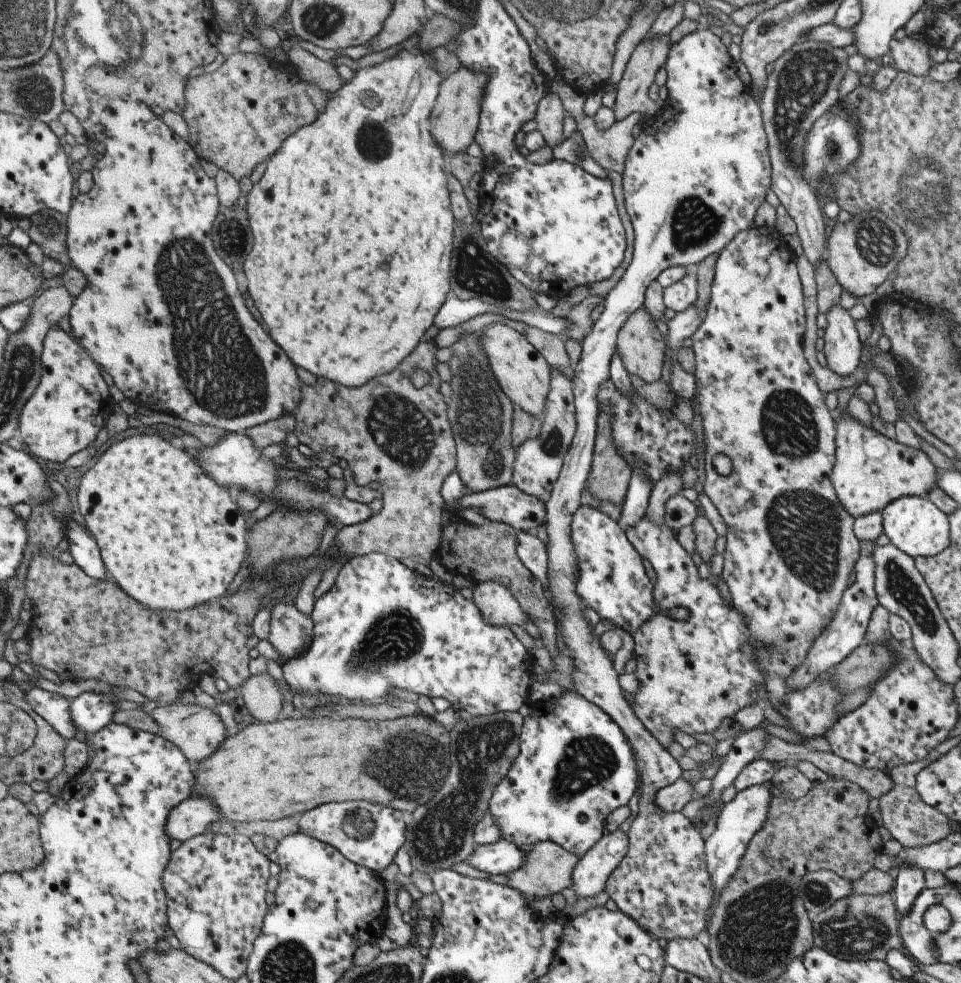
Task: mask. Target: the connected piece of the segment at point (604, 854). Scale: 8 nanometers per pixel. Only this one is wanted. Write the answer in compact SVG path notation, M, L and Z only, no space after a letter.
M617 828L608 835L603 835L586 854L582 855L574 872L571 888L577 898L590 898L604 890L608 876L622 862L629 847L626 832Z

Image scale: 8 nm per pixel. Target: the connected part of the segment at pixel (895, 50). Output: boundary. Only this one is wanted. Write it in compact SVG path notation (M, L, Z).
M905 37L902 40L893 38L889 44L896 68L919 77L928 77L928 72L934 64L928 49L927 44L912 37Z

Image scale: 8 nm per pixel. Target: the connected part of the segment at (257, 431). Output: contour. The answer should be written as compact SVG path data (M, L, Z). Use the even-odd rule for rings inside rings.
M284 414L280 418L251 427L242 434L246 434L254 442L254 446L260 450L270 444L282 444L288 438L288 434L294 431L294 426L294 414Z

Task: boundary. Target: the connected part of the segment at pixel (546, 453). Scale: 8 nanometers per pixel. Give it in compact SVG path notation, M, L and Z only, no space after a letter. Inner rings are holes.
M551 368L550 392L546 398L546 410L542 414L540 434L536 440L526 440L515 450L511 484L523 492L535 496L540 502L548 502L554 483L558 480L564 456L572 444L576 432L576 408L573 395L573 380L564 376L558 368Z

